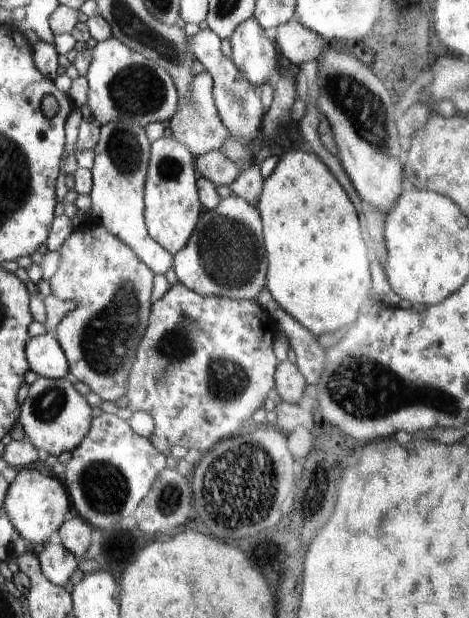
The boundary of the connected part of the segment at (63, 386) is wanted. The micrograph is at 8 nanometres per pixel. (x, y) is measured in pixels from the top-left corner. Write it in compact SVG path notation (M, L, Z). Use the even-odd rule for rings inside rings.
M38 376L34 383L30 384L28 396L21 407L19 421L25 431L26 439L38 450L44 449L46 453L58 458L61 453L75 450L91 428L92 408L75 388L72 378L51 380Z

